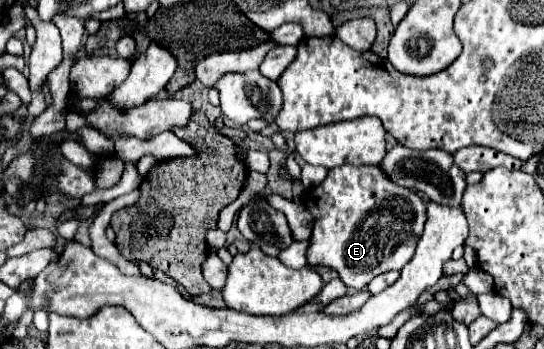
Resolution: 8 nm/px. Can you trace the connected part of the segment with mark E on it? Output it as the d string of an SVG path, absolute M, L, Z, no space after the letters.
M378 165L330 169L324 183L306 191L306 207L314 217L308 263L332 267L344 285L356 291L380 273L400 271L412 259L426 223L422 197L412 189L394 185Z

